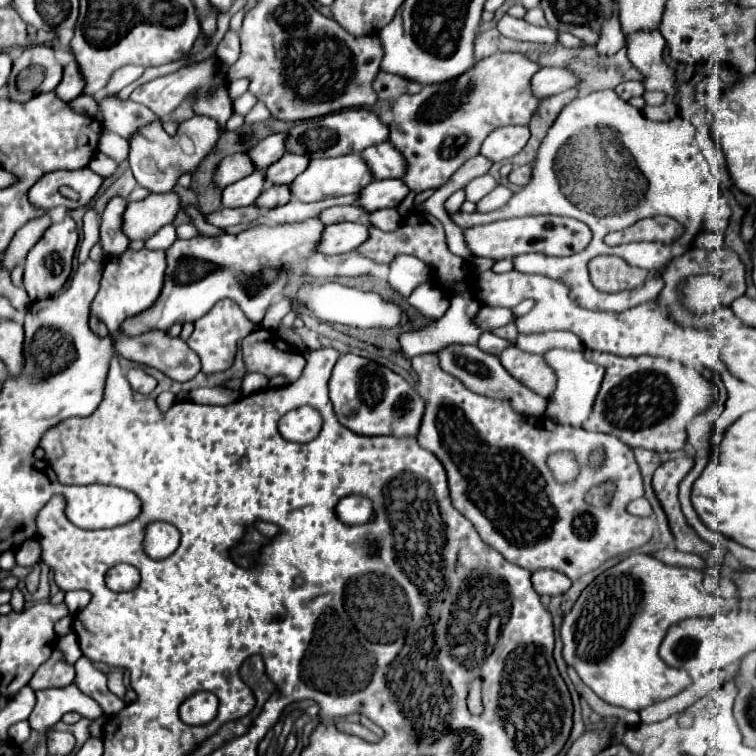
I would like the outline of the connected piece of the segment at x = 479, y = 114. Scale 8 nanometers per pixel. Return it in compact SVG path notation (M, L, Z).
M496 53L486 57L484 61L476 61L476 65L460 77L460 81L452 81L452 85L428 85L422 87L416 95L404 95L394 101L392 113L394 119L390 123L390 137L388 141L402 153L406 161L406 175L402 181L414 191L420 193L424 189L436 189L450 179L450 175L470 157L480 153L482 141L488 137L490 131L504 127L504 125L528 125L530 117L542 103L540 99L530 95L530 77L540 67L532 63L528 57L520 53Z

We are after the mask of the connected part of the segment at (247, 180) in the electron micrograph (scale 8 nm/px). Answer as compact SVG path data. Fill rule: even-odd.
M256 171L226 189L222 189L222 207L246 207L252 205L264 191L264 171Z

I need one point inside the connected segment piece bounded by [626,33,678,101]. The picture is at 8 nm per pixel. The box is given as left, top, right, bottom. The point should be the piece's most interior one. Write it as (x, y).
(645, 50)

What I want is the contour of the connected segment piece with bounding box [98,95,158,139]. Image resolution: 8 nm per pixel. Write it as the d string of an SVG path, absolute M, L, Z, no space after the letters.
M116 95L102 97L98 105L104 119L104 129L118 133L126 139L130 139L132 133L136 133L142 125L158 119L148 107L134 103L130 99L120 99Z

